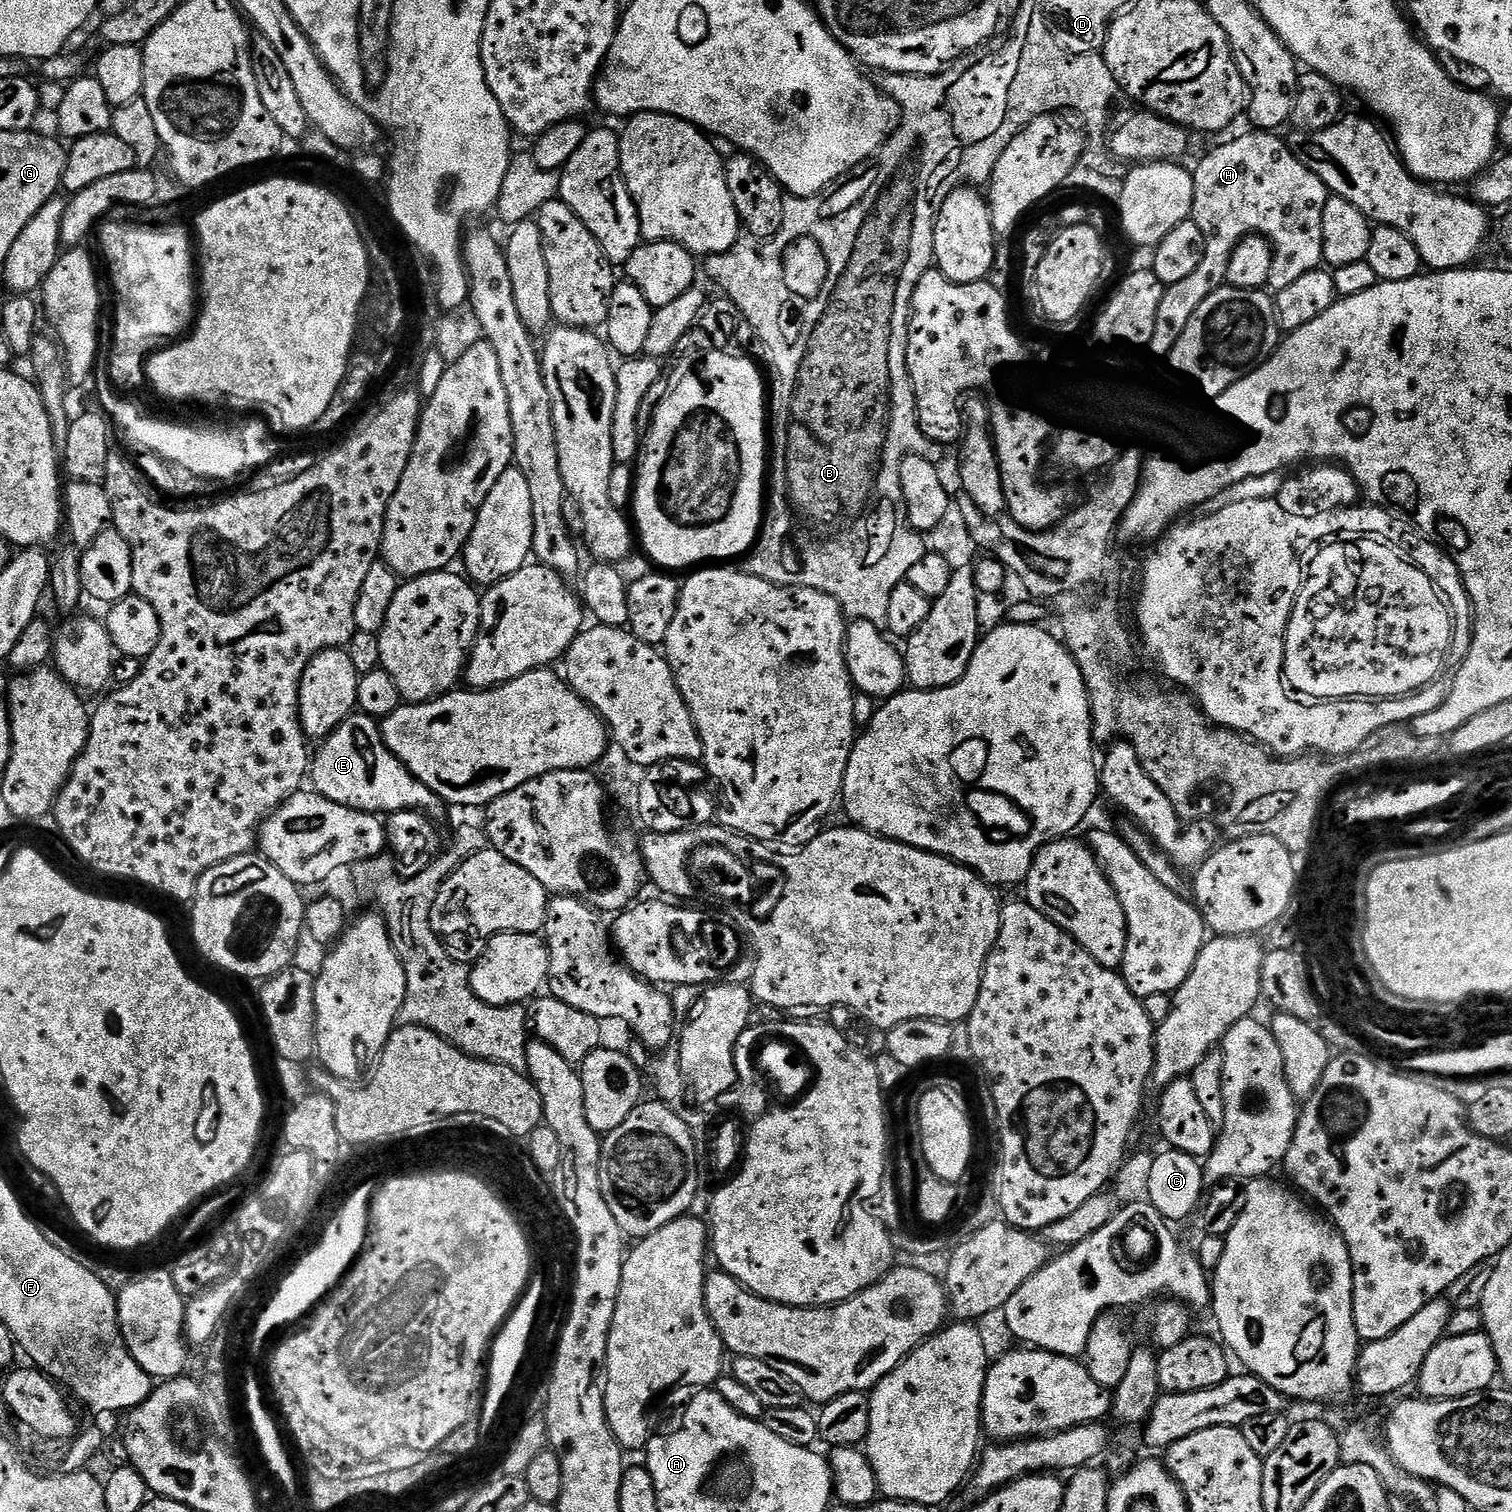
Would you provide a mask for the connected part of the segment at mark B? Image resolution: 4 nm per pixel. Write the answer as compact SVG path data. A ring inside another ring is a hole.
M1016 36L1013 40L1006 41L993 56L988 56L985 60L978 61L973 68L966 69L960 77L948 76L949 74L939 76L885 75L882 91L900 108L900 125L892 131L892 136L880 148L874 163L821 195L785 199L782 230L778 230L778 234L771 240L758 240L754 236L744 234L728 252L707 259L709 278L724 291L721 293L727 299L732 300L734 306L741 312L747 327L750 326L756 331L757 341L761 345L772 344L772 356L776 356L776 372L780 372L780 376L776 376L775 384L770 386L770 404L780 404L778 408L782 414L784 398L788 400L786 443L780 449L778 469L784 476L788 501L796 515L830 518L839 511L860 508L860 504L880 504L880 514L906 514L906 502L902 494L902 459L900 457L924 454L929 451L927 448L930 448L930 441L920 429L920 420L916 417L916 395L912 379L906 368L906 346L908 345L908 319L912 317L912 299L916 283L922 278L922 274L930 271L934 264L934 230L936 229L934 212L940 212L938 206L943 206L952 197L953 192L965 186L987 185L998 158L1002 158L1002 152L1010 146L1010 142L1026 125L1043 116L1064 114L1060 112L1076 112L1088 127L1100 132L1108 124L1108 107L1111 106L1112 99L1118 96L1116 79L1114 74L1110 74L1110 66L1106 66L1103 55L1077 56L1075 60L1068 60L1068 52L1065 52L1063 56L1056 56L1056 48L1051 43L1049 44L1044 44L1040 48L1045 60L1032 60L1029 64L1027 60L1032 48L1024 44L1022 37ZM868 368L892 368L885 374L877 396L870 389L864 388L872 380L872 372ZM875 408L884 416L892 412L893 437L888 436L885 440L872 444L871 438L867 436L867 432L872 428L867 416L868 412L874 411ZM881 458L886 460L884 476L882 472L874 472L874 460Z

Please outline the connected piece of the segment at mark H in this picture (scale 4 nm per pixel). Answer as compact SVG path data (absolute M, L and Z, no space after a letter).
M1252 130L1249 136L1240 136L1237 140L1232 140L1229 144L1224 144L1221 148L1216 148L1197 168L1192 172L1192 181L1194 182L1194 202L1192 203L1191 220L1198 226L1198 230L1202 230L1202 234L1206 238L1206 254L1202 258L1202 266L1198 266L1198 270L1194 270L1194 274L1190 274L1190 278L1185 278L1183 282L1170 284L1165 287L1164 297L1162 298L1162 306L1158 306L1158 318L1154 318L1154 338L1150 338L1147 351L1152 352L1152 356L1160 362L1167 361L1168 356L1174 350L1174 346L1178 342L1178 338L1182 338L1182 330L1186 330L1186 325L1190 323L1190 318L1194 318L1194 314L1202 302L1206 302L1206 298L1210 298L1212 294L1217 292L1219 288L1225 287L1228 278L1228 263L1232 258L1232 252L1235 251L1240 241L1247 236L1262 236L1269 244L1272 245L1272 273L1268 279L1271 291L1273 293L1286 290L1286 286L1291 286L1298 278L1302 278L1304 274L1310 274L1317 271L1324 264L1324 251L1322 250L1322 210L1326 210L1326 202L1329 198L1329 190L1322 182L1322 178L1318 178L1318 174L1310 174L1310 170L1306 170L1306 166L1302 166L1302 162L1298 162L1298 158L1294 158L1294 154L1288 149L1287 139L1281 138L1279 135L1273 134L1268 130Z

